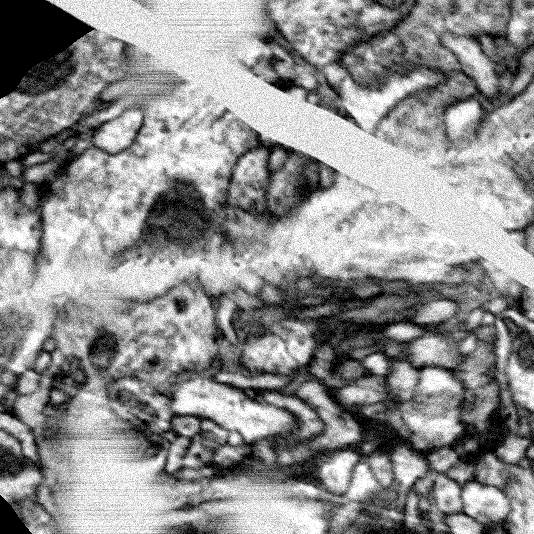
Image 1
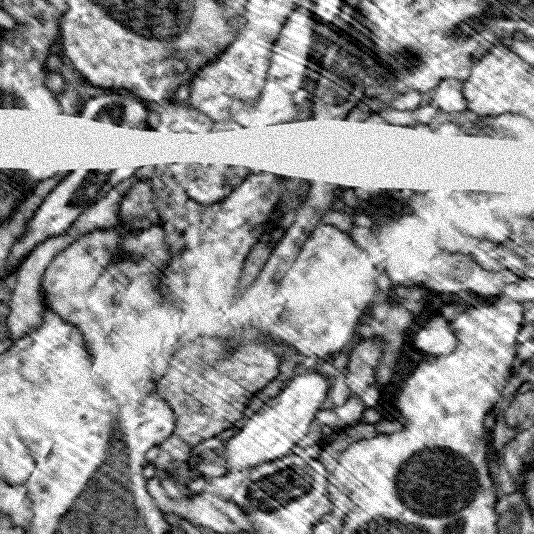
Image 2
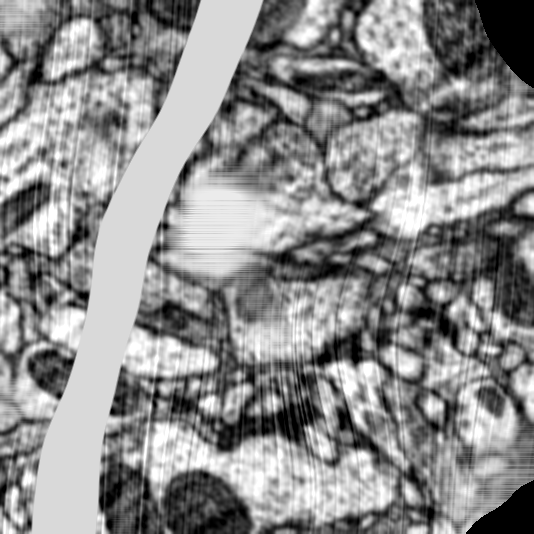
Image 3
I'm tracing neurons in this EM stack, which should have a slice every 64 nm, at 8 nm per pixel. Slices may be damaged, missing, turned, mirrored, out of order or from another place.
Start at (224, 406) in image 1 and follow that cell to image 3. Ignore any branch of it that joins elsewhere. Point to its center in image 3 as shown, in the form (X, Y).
(139, 351)

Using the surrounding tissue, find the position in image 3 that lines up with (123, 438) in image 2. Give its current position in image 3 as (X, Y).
(19, 215)

